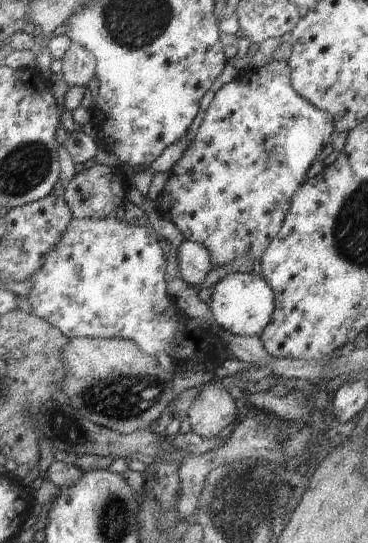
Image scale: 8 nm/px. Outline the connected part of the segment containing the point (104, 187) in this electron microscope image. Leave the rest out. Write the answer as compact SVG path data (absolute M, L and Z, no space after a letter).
M93 165L88 169L79 169L76 175L65 185L64 199L72 216L78 219L104 219L112 216L113 210L123 206L126 199L123 174L106 165Z

